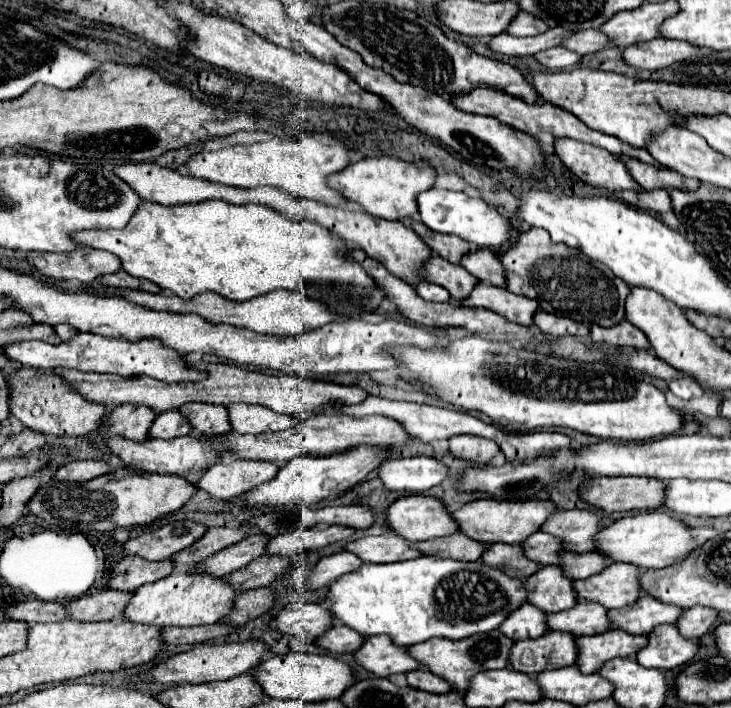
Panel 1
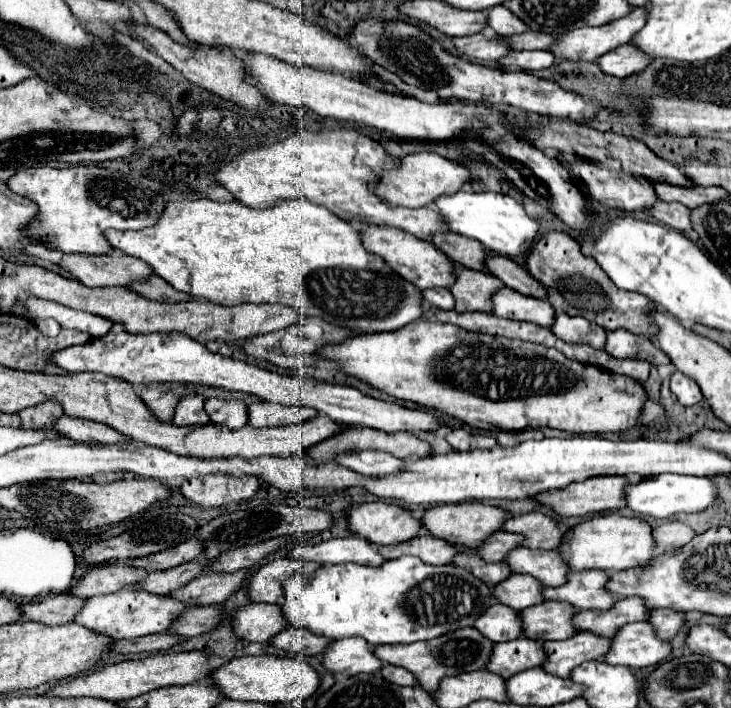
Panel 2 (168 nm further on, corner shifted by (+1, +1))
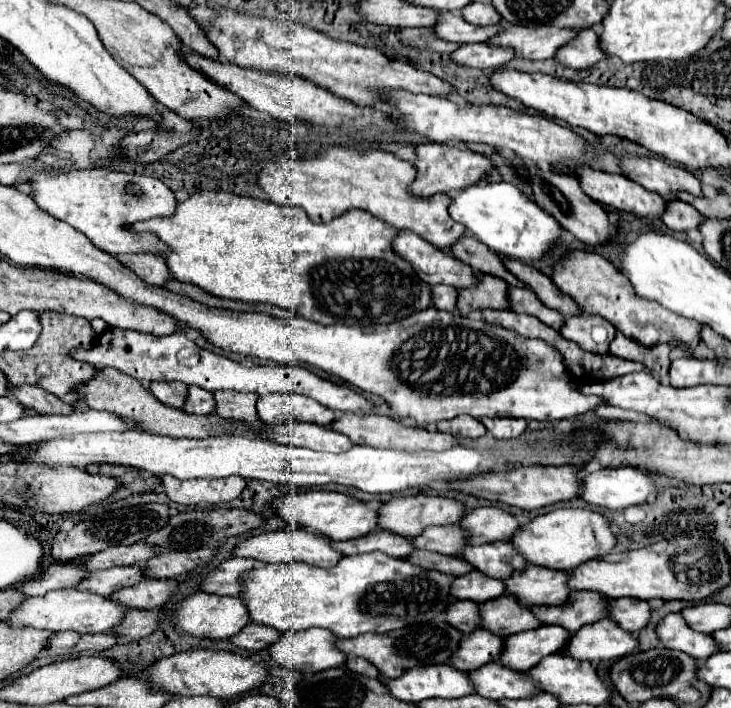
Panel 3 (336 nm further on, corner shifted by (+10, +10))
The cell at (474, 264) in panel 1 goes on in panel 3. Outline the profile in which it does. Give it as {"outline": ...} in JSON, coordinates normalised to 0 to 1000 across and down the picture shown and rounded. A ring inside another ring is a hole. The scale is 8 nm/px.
{"outline":[[[687,362],[687,373],[692,376],[692,381],[698,381],[711,398],[717,398],[722,407],[728,407],[733,412],[733,418],[750,432],[758,435],[769,444],[788,444],[793,441],[793,435],[782,427],[782,421],[777,421],[774,415],[769,418],[769,412],[763,410],[763,404],[739,381],[733,381],[731,376],[722,376],[717,370],[706,370],[700,364],[689,364]]]}

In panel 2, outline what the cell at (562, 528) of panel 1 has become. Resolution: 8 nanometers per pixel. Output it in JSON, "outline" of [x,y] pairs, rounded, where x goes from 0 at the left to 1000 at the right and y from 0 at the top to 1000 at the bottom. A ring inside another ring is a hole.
{"outline":[[[735,722],[694,733],[691,744],[685,747],[696,753],[718,756],[715,770],[724,775],[762,775],[770,758],[770,750],[762,744],[762,739]]]}

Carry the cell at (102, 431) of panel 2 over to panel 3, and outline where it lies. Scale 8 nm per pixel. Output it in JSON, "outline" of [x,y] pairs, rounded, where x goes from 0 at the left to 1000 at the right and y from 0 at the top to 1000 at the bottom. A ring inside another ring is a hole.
{"outline":[[[30,545],[30,548],[16,548],[19,562],[36,573],[49,579],[52,585],[98,585],[104,576],[96,571],[88,571],[85,565],[79,565],[77,559],[66,556],[63,551],[52,548],[52,545]]]}

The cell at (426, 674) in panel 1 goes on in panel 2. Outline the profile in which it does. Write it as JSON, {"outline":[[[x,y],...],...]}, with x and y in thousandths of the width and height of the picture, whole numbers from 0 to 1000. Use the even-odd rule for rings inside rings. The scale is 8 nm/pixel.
{"outline":[[[527,939],[527,942],[521,942],[521,953],[524,953],[527,962],[540,965],[540,968],[549,968],[549,970],[554,970],[554,968],[570,968],[568,956],[560,953],[560,948],[554,948],[554,945],[549,945],[549,942]]]}

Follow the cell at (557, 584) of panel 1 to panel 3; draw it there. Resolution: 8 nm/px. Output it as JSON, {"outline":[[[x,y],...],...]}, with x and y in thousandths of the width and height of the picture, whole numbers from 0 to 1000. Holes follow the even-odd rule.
{"outline":[[[646,805],[640,814],[627,814],[624,828],[618,831],[618,839],[624,839],[627,847],[646,847],[646,850],[668,850],[673,845],[689,842],[692,831],[687,819],[670,816],[654,805]]]}

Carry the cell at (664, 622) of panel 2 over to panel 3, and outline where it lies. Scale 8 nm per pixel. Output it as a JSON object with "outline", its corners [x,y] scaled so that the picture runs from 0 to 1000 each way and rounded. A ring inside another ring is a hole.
{"outline":[[[845,845],[834,847],[834,873],[848,879],[854,890],[870,895],[876,893],[892,870],[892,859],[886,850],[873,847],[873,845]]]}

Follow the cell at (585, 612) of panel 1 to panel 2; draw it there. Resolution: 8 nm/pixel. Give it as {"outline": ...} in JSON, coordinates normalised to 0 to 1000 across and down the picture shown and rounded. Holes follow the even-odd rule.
{"outline":[[[743,849],[710,866],[715,880],[715,900],[721,903],[732,903],[732,905],[778,903],[789,894],[781,880],[787,860],[778,852]]]}

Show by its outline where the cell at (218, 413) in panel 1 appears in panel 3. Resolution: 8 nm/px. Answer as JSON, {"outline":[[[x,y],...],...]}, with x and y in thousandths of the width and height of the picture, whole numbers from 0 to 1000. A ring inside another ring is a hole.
{"outline":[[[295,551],[295,585],[301,590],[312,593],[331,593],[331,596],[347,596],[353,593],[350,585],[350,556],[331,556],[320,551]]]}

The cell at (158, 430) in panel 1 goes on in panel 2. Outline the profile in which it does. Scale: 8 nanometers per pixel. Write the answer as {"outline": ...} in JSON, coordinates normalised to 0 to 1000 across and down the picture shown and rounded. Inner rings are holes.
{"outline":[[[269,555],[250,561],[239,578],[237,597],[239,600],[280,600],[280,597],[286,597],[286,586],[280,583],[278,569],[280,569],[280,561],[269,558]]]}

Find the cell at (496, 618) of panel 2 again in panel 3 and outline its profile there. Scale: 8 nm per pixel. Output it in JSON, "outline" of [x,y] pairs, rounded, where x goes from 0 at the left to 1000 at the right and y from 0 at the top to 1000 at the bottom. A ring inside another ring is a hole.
{"outline":[[[627,847],[621,856],[613,856],[610,867],[613,881],[624,884],[627,890],[643,895],[654,887],[659,887],[659,870],[657,870],[657,853],[646,847]]]}

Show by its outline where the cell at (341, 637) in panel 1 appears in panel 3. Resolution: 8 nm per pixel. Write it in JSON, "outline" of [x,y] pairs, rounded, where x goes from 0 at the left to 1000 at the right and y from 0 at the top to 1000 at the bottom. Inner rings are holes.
{"outline":[[[342,879],[339,884],[334,884],[328,890],[328,895],[317,898],[315,904],[328,912],[328,915],[339,915],[339,918],[361,918],[367,912],[372,912],[375,907],[380,907],[386,898],[383,890],[372,890],[367,884],[356,884]]]}

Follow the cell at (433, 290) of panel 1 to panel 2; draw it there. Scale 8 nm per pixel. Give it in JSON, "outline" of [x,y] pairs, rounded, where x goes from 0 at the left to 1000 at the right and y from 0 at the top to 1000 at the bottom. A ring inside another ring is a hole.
{"outline":[[[603,405],[584,408],[584,411],[579,411],[579,419],[581,419],[581,425],[587,425],[590,431],[595,431],[595,434],[601,434],[606,439],[622,436],[622,422],[620,422],[614,408],[603,408]]]}

